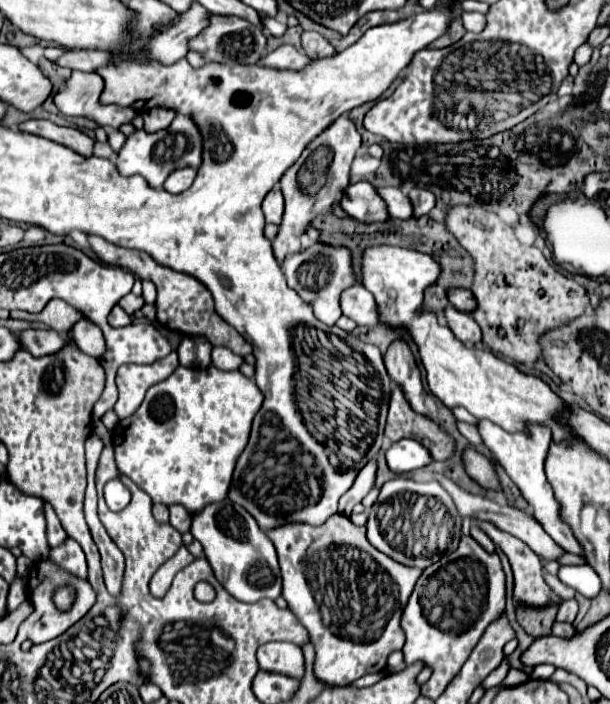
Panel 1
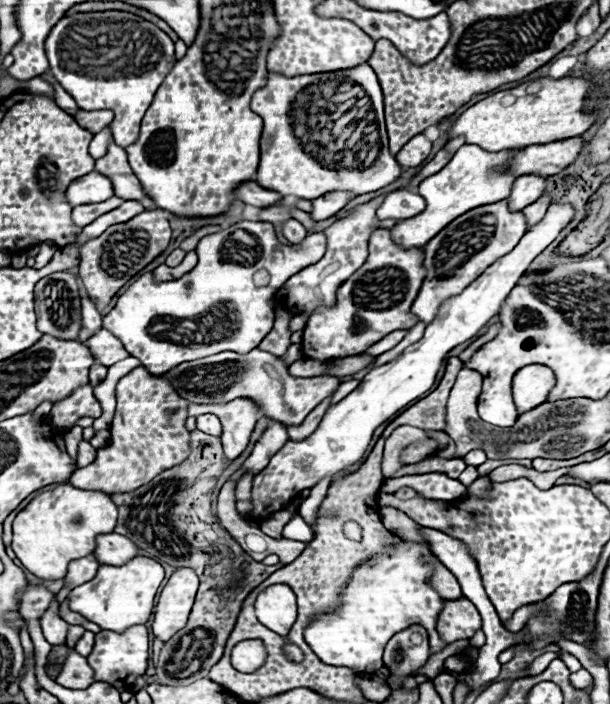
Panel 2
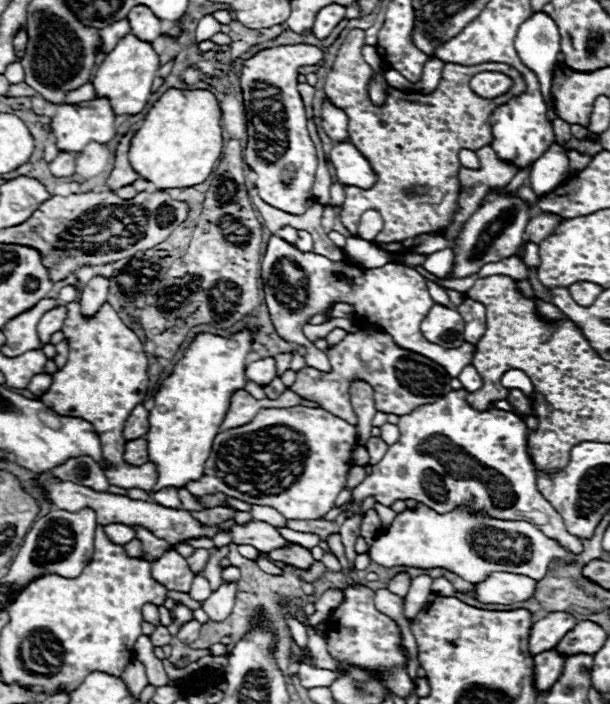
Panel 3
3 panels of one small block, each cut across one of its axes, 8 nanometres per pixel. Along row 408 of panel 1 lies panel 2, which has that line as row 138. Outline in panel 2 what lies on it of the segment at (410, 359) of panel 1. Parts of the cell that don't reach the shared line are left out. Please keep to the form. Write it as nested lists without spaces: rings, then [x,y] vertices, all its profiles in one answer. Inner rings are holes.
[[[422,134],[414,136],[414,140],[410,140],[402,152],[398,152],[396,160],[400,162],[400,166],[406,166],[406,168],[416,168],[420,164],[424,164],[424,160],[428,158],[432,150],[432,142],[426,140]]]

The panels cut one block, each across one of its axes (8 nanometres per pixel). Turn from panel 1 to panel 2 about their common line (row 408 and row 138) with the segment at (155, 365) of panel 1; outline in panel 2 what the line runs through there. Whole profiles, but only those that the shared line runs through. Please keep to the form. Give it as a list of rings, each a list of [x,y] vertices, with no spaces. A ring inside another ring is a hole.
[[[120,10],[64,16],[44,40],[52,76],[82,110],[114,110],[112,134],[118,146],[134,144],[140,120],[154,92],[176,64],[174,42],[156,24]]]

